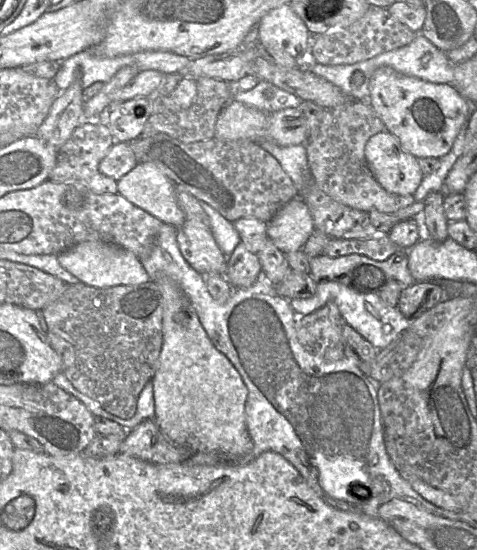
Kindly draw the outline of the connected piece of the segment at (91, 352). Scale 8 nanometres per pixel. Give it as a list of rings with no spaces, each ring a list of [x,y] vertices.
[[[149,281],[140,285],[121,285],[109,288],[95,288],[79,284],[68,284],[63,294],[49,304],[43,310],[45,322],[48,326],[47,337],[50,345],[59,355],[62,361],[63,374],[81,393],[97,401],[106,411],[123,419],[134,416],[137,408],[138,397],[149,381],[152,381],[157,370],[159,356],[163,343],[162,320],[163,320],[163,299],[161,292],[155,282]]]

